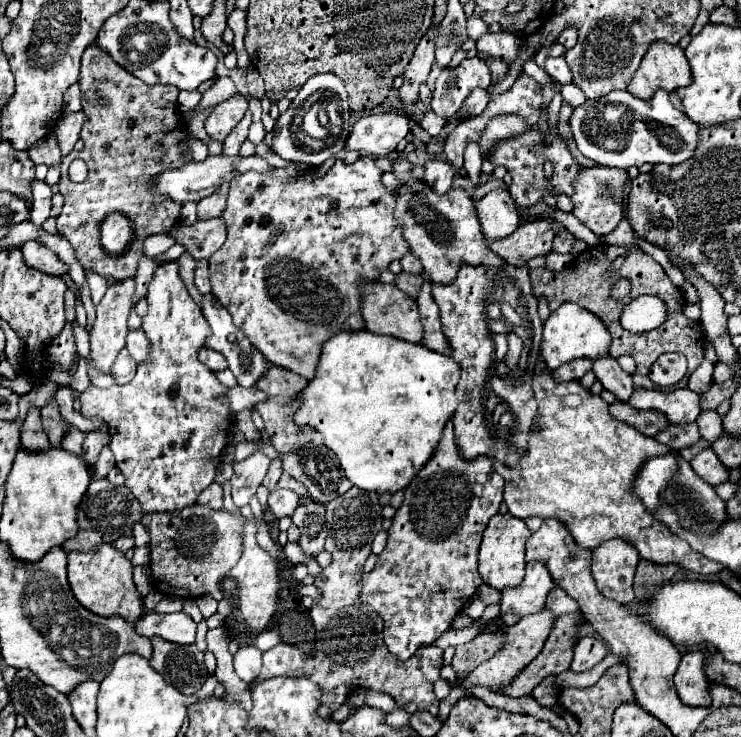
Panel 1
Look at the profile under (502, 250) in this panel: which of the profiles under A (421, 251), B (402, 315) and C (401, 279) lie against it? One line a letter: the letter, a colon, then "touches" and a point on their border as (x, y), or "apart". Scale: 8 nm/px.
A: touches (493, 251)
B: apart
C: apart

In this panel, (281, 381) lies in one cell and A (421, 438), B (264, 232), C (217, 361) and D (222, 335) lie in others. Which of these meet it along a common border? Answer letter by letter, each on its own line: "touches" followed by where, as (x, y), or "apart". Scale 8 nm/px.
A: touches (296, 394)
B: touches (290, 371)
C: apart
D: touches (261, 375)

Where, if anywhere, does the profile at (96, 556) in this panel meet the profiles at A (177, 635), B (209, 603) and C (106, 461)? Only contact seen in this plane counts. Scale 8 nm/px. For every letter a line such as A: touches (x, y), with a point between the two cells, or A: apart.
A: touches (138, 619)
B: apart
C: apart

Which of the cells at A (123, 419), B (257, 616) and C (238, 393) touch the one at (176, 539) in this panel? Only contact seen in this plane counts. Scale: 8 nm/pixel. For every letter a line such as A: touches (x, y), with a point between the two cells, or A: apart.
A: touches (169, 511)
B: touches (240, 552)
C: apart

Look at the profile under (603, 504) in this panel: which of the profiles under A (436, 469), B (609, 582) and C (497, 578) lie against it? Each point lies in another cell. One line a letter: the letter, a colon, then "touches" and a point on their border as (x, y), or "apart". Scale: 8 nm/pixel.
A: touches (501, 476)
B: touches (622, 539)
C: touches (515, 516)

